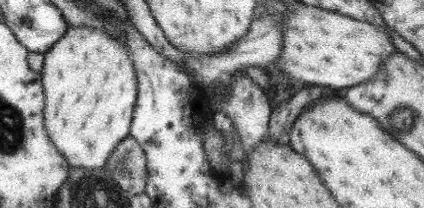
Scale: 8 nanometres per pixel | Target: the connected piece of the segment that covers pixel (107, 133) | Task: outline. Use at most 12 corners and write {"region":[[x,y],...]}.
{"region":[[68,26],[44,54],[43,126],[103,169],[137,82],[121,42]]}

